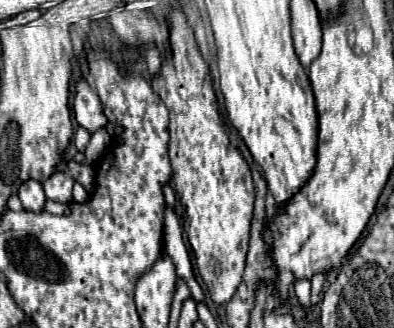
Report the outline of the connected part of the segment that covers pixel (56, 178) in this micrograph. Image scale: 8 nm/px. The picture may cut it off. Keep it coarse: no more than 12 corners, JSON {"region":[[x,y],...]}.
{"region":[[56,172],[44,182],[48,200],[74,202],[72,176]]}

